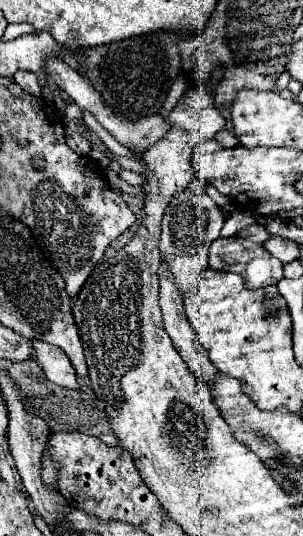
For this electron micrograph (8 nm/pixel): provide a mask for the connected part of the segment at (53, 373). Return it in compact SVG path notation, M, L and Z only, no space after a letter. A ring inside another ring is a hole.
M35 339L33 341L33 355L35 355L35 361L39 363L39 367L43 369L47 381L67 387L67 389L81 387L67 355L63 351L59 351L59 347L51 347L49 343Z

